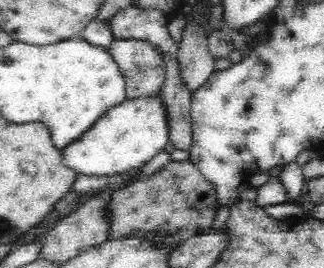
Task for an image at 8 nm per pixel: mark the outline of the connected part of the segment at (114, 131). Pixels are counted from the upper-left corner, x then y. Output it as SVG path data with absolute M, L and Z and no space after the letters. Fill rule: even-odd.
M160 94L124 101L107 111L78 140L62 149L64 162L80 175L120 175L142 167L170 141L169 115Z

